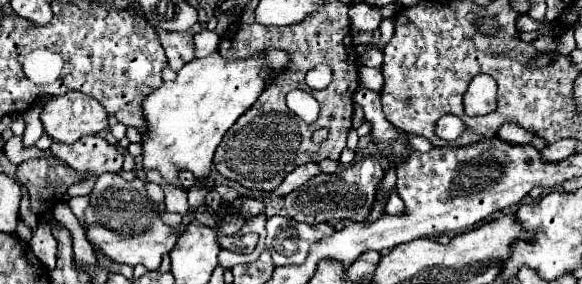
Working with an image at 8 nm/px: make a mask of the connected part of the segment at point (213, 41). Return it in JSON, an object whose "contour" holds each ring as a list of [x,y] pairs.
{"contour":[[[203,28],[195,34],[195,56],[203,58],[203,56],[215,52],[217,46],[219,46],[219,34],[215,30]]]}

